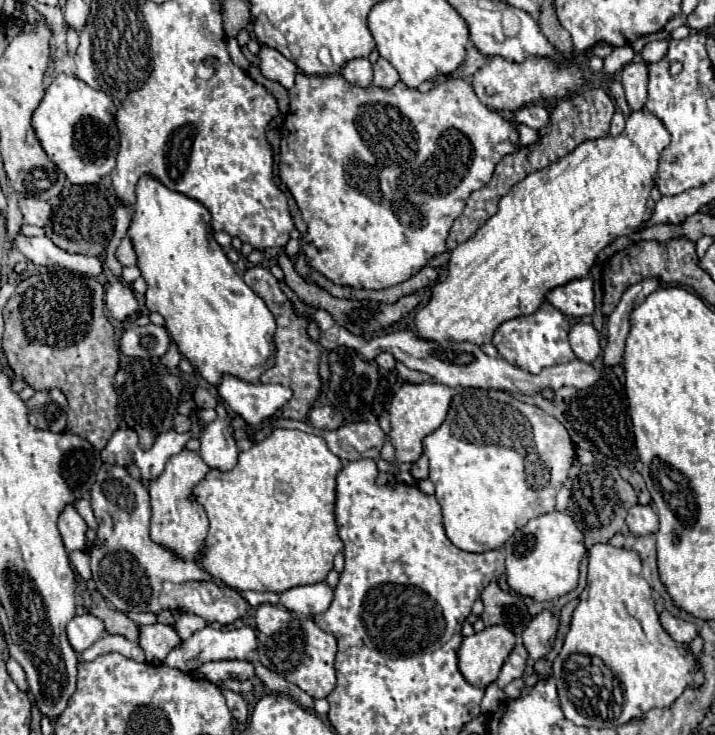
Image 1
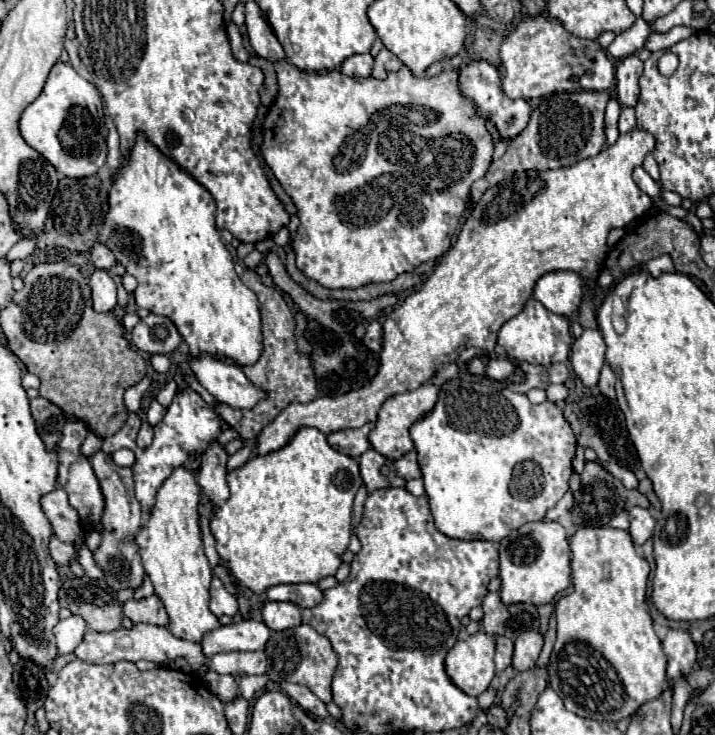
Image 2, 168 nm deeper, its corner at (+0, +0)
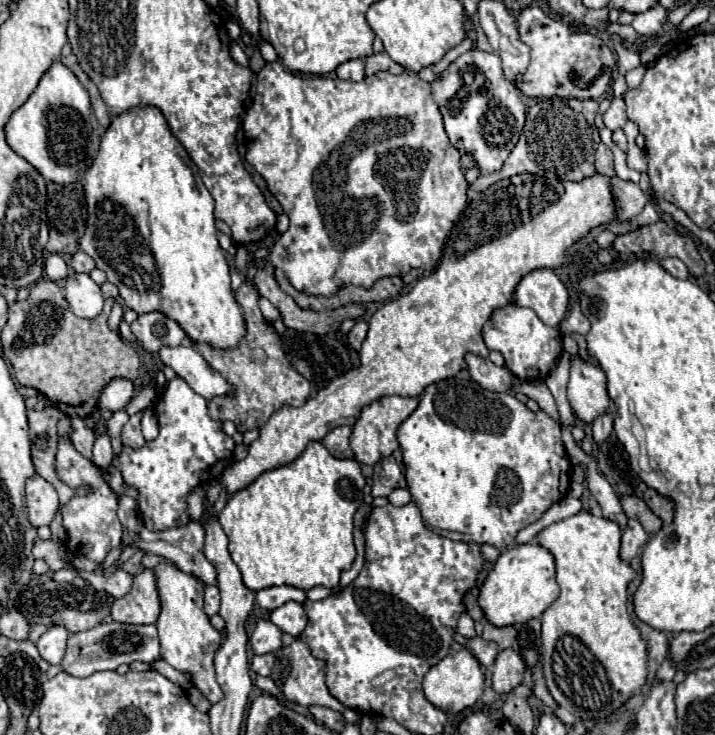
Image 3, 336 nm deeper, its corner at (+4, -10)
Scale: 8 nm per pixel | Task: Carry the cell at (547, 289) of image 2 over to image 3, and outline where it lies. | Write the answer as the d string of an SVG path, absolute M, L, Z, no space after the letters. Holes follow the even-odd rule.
M537 268L519 280L513 302L535 310L547 326L559 326L569 306L569 294L553 270Z

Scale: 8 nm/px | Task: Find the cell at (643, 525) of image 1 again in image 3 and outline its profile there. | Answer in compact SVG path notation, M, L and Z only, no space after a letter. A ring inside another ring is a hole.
M629 520L621 536L621 548L619 548L621 560L629 562L631 558L635 558L641 552L641 548L647 544L647 540L649 540L649 534L645 532L645 528L637 520Z

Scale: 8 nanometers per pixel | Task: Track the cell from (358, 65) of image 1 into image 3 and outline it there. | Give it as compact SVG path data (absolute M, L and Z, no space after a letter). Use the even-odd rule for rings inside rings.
M347 60L341 66L337 66L335 70L337 78L341 80L353 80L353 82L361 82L365 78L365 60Z

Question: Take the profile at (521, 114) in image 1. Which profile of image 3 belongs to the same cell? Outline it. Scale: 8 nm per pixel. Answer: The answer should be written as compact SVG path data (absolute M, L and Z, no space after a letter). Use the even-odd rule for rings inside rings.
M479 48L467 50L431 82L431 96L441 110L451 146L463 154L471 154L481 176L499 172L515 148L525 122L519 90L503 76L499 56Z

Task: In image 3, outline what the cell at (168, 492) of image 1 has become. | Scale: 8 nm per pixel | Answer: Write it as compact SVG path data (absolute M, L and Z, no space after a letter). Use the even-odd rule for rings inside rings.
M159 564L155 568L157 588L161 596L161 614L157 620L161 658L167 660L173 668L183 672L189 682L199 688L199 692L211 702L217 704L223 698L223 692L215 680L213 656L221 646L221 634L209 624L209 616L203 612L203 584L185 572L179 572L175 564Z

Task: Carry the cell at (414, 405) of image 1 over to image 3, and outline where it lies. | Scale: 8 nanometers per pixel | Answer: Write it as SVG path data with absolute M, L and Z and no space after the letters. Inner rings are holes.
M383 396L371 402L369 406L365 406L353 424L353 432L349 438L349 446L355 452L355 460L361 464L373 466L381 458L387 458L393 450L397 450L399 444L395 440L395 432L399 424L415 410L417 402L419 402L417 398L409 398L409 396L407 398L405 396Z

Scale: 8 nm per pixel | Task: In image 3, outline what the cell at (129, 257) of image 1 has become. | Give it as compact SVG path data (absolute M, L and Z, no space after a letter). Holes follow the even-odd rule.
M77 250L77 252L67 260L67 264L69 264L75 272L85 272L85 274L89 274L89 272L95 268L95 262L91 260L91 256L87 256L87 254L81 252L81 250Z

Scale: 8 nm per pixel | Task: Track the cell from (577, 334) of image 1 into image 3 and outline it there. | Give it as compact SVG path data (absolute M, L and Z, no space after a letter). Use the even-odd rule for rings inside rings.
M579 356L571 360L571 378L567 398L575 416L591 424L597 416L609 412L607 378L599 366L593 366Z

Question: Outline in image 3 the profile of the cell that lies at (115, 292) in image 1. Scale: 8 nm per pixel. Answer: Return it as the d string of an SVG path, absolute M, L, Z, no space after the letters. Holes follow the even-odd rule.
M89 274L67 276L65 298L71 312L79 318L95 318L103 308L103 296L99 286L89 278Z

